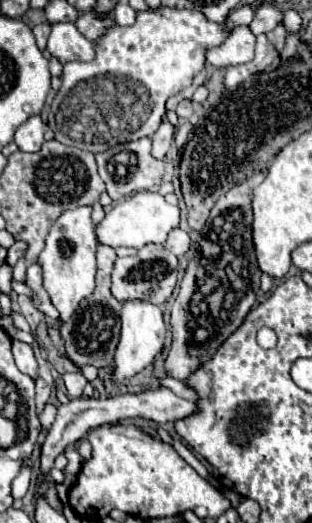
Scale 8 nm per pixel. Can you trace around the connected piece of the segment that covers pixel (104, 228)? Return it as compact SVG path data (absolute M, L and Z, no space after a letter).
M137 192L133 198L117 202L117 206L105 214L103 222L97 226L97 240L111 248L119 248L119 246L141 248L151 242L163 244L169 232L179 226L179 220L181 220L179 208L167 204L159 192Z

